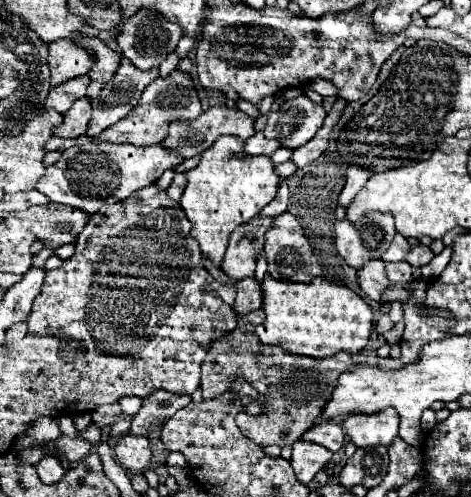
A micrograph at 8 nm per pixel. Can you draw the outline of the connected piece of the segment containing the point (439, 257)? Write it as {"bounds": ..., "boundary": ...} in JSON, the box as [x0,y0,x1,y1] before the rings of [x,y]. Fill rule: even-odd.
{"bounds":[421,247,452,281],"boundary":[[[445,247],[440,254],[435,255],[429,264],[421,268],[422,278],[426,281],[437,279],[450,262],[451,255],[452,248]]]}

